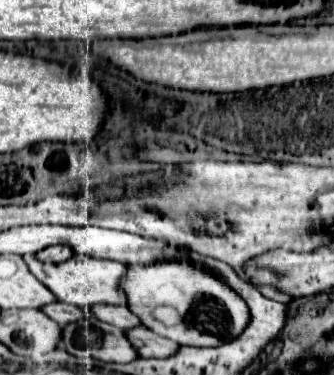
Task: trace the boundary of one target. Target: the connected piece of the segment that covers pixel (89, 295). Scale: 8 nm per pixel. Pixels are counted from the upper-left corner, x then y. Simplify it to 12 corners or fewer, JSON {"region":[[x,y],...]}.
{"region":[[74,255],[24,257],[32,275],[74,305],[126,305],[128,267]]}

